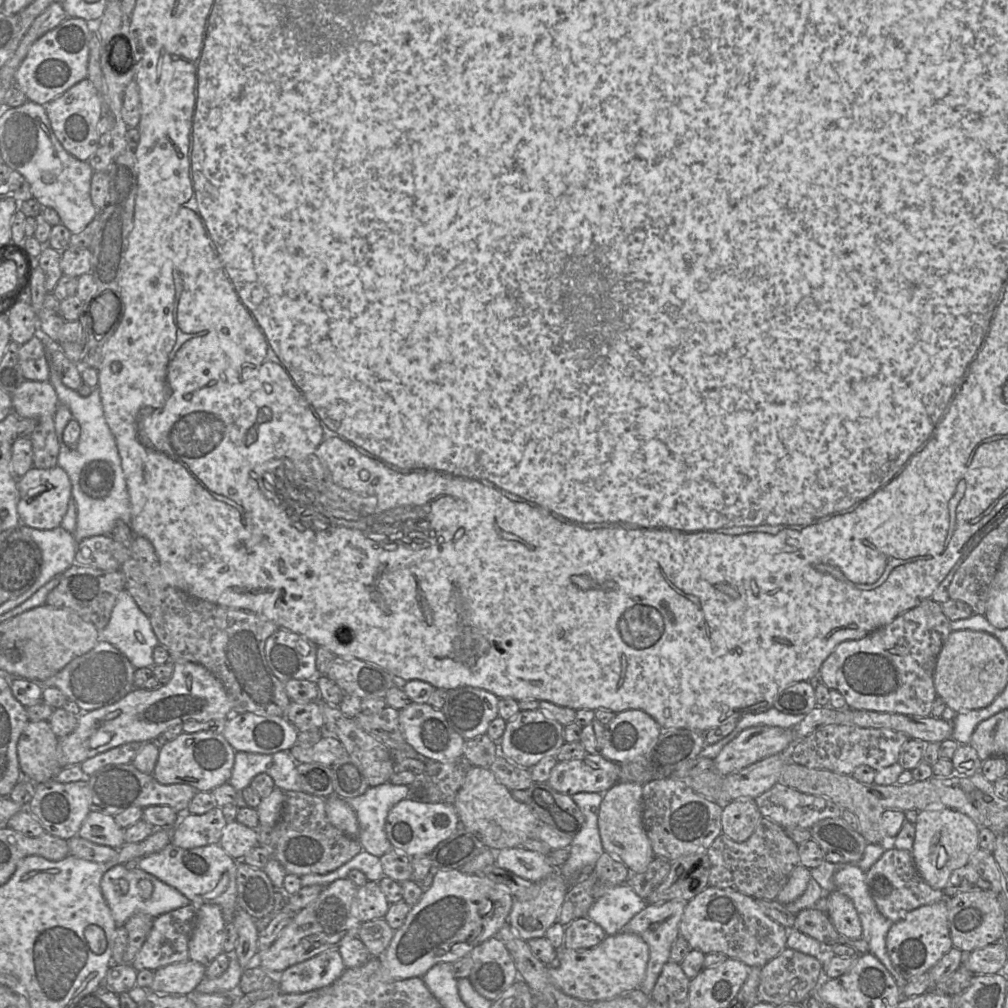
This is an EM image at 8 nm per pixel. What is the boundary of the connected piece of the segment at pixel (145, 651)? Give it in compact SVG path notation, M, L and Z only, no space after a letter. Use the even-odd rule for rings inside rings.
M124 589L118 596L107 626L99 631L99 641L106 641L122 652L135 669L154 666L153 650L159 641L152 630L149 617L137 606Z

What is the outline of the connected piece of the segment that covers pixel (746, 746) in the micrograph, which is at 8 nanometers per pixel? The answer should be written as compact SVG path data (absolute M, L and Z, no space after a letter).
M754 726L747 728L723 747L718 756L713 760L713 770L723 777L727 776L767 757L783 753L793 741L794 733L792 728L785 729L774 726Z

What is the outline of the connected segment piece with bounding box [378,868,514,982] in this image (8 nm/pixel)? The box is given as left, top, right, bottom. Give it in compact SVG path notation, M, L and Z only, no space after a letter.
M460 869L439 870L432 885L417 904L410 908L403 925L379 956L380 980L392 982L423 977L429 969L442 962L453 963L468 955L473 948L496 936L508 922L514 897L507 886L485 876L465 874Z

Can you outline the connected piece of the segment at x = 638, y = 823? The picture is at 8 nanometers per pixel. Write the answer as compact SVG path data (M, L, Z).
M616 783L603 794L598 814L598 828L604 851L623 862L630 870L631 874L644 872L655 858L651 842L646 834L643 824L642 788L643 785L638 783Z

